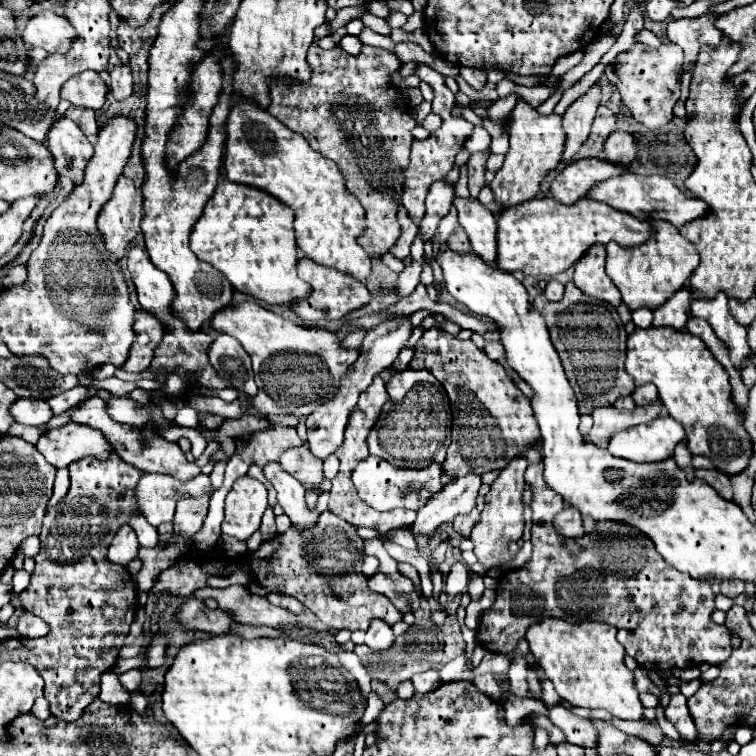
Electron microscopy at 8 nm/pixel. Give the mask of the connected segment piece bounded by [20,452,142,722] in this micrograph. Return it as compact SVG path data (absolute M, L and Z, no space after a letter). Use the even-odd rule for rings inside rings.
M114 452L106 462L100 462L100 460L96 460L96 458L84 458L84 460L78 460L78 462L70 464L68 468L70 468L70 490L68 490L68 498L80 498L80 500L86 498L86 500L92 500L92 508L94 508L94 510L86 510L86 512L46 512L44 526L42 526L42 534L40 534L40 554L34 558L36 568L34 568L34 572L32 572L30 586L20 594L20 600L22 600L22 604L24 604L26 610L30 610L32 614L44 618L44 622L46 622L48 628L50 628L50 632L48 632L44 638L40 638L40 640L36 640L36 642L32 642L32 644L26 646L28 652L26 652L24 662L32 664L32 666L40 672L40 676L44 678L44 696L46 696L46 700L50 702L50 712L52 712L56 718L62 718L62 720L66 720L66 722L74 722L74 720L78 720L78 716L82 716L82 710L84 710L94 698L98 698L98 694L100 694L100 676L116 666L118 652L120 652L120 648L124 648L126 636L130 634L130 624L134 622L134 616L136 616L136 610L138 610L138 588L136 588L136 582L132 580L130 572L128 572L124 566L110 564L110 560L106 558L106 548L110 546L110 540L114 538L114 532L116 532L122 524L128 524L132 512L136 510L136 514L140 514L140 512L138 512L138 506L136 506L136 500L134 500L134 488L136 488L136 482L142 478L142 472L136 470L134 466L126 464L122 458L118 458L116 452Z

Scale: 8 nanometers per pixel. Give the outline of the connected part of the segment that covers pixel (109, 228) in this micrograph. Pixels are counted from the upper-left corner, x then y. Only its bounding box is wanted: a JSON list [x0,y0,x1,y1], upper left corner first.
[98,176,142,260]

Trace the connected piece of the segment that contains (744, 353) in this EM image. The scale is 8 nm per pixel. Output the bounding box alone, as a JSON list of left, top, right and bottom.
[690,292,752,370]

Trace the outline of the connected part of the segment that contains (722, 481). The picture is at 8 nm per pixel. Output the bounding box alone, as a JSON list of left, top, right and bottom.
[694,470,732,500]

